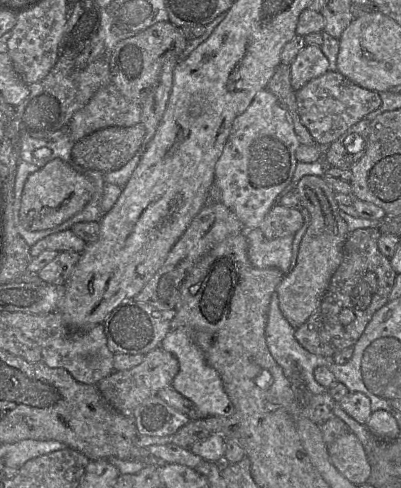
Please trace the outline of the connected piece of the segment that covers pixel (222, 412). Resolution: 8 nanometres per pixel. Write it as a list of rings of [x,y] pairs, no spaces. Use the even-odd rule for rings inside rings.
[[[171,329],[160,347],[177,358],[179,371],[171,386],[195,405],[198,418],[230,416],[234,413],[234,405],[224,389],[219,373],[208,364],[203,351],[194,343],[187,329]]]

